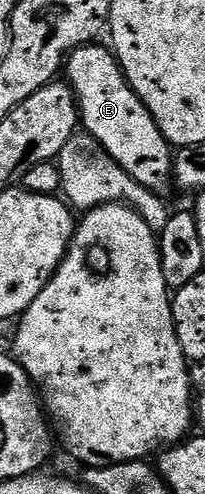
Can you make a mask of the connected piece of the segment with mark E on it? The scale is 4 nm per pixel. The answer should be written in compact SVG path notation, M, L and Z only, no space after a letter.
M102 43L85 44L65 60L65 80L70 84L79 104L79 118L85 132L93 137L100 149L143 188L159 197L173 188L175 157L173 146L161 134L157 122L131 89L115 53Z

